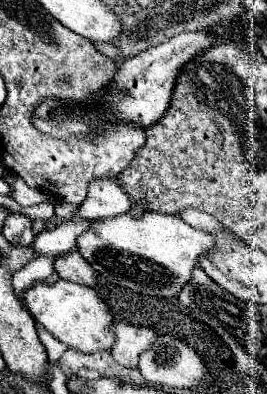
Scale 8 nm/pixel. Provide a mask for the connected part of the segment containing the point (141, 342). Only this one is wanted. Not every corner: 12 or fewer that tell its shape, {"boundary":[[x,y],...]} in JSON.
{"boundary":[[112,324],[112,360],[136,368],[156,338],[150,328]]}

